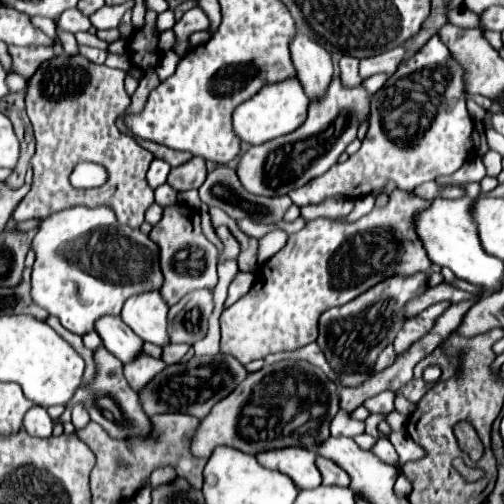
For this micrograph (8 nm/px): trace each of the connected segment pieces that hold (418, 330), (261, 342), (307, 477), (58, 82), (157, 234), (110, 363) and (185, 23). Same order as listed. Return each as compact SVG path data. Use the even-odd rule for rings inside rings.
M436 303L428 309L424 309L418 317L414 317L412 321L406 321L402 331L396 335L396 359L406 353L418 339L422 339L426 333L430 333L430 329L434 327L436 319L444 313L444 303Z
M394 189L388 193L388 203L384 207L374 207L368 215L360 217L354 223L338 219L314 219L306 227L288 237L286 245L262 265L262 273L256 273L256 283L252 289L238 299L232 307L224 309L220 315L220 353L234 355L242 365L264 359L270 353L278 351L296 351L312 343L318 335L318 317L330 307L344 305L354 297L362 295L376 283L394 277L394 275L414 275L424 273L432 267L422 241L414 231L414 217L430 207L428 199L422 199L410 191Z
M300 447L258 453L258 463L266 469L276 469L288 475L298 489L320 487L320 471L316 467L316 453Z
M60 55L42 63L28 79L26 111L36 135L36 153L32 157L34 183L28 195L18 203L14 221L40 219L76 205L112 205L120 223L140 227L146 209L154 203L154 189L146 183L146 171L154 155L142 149L132 137L120 133L114 117L120 117L130 105L124 89L124 71L88 61L84 55ZM78 161L94 161L106 167L108 183L96 189L74 189L68 181Z
M174 203L164 209L164 217L154 229L150 231L150 237L160 247L160 267L164 273L164 285L160 289L164 301L168 305L178 303L186 293L194 289L214 289L218 283L216 275L216 261L218 261L218 249L204 237L200 227L200 214L194 212L186 205Z
M98 349L94 353L94 359L96 359L96 365L98 365L96 381L90 387L82 385L76 391L70 405L74 405L76 401L82 401L86 405L88 413L90 413L90 419L96 421L98 425L102 425L104 431L112 439L136 439L136 437L150 435L150 431L152 431L150 417L142 411L140 395L130 389L130 385L126 383L126 377L122 375L122 361L118 361L106 349Z
M192 7L190 11L186 11L184 17L172 27L174 33L176 33L176 39L178 39L174 51L180 53L180 55L186 55L186 51L190 49L188 37L196 31L208 31L208 27L210 27L210 21L200 7Z

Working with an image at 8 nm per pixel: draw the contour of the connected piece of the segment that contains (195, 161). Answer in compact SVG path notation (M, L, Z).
M194 156L190 161L178 166L176 175L168 177L168 183L176 191L188 191L188 189L198 189L206 180L208 171L206 161L201 157Z

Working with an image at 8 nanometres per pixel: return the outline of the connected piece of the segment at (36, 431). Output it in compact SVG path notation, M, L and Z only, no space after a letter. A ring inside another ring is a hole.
M34 405L24 417L24 429L32 437L42 437L42 439L50 437L52 435L52 427L54 427L54 421L50 419L50 415L48 415L48 411L44 407Z

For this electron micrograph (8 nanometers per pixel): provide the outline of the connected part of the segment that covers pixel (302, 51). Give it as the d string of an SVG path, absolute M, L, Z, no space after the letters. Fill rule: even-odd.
M296 33L290 41L290 53L298 73L298 81L302 83L308 99L320 97L332 79L330 53L302 33Z

